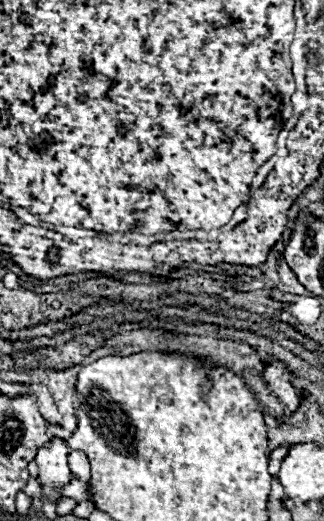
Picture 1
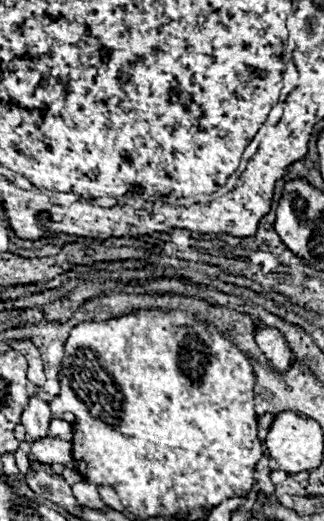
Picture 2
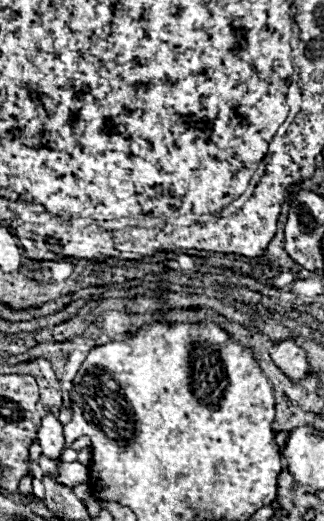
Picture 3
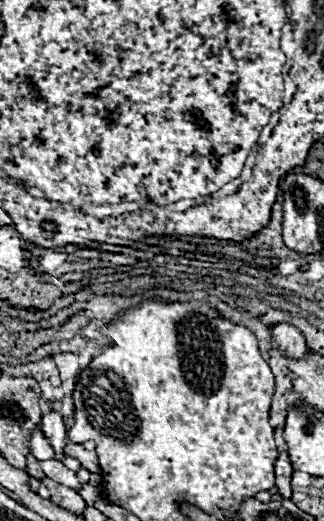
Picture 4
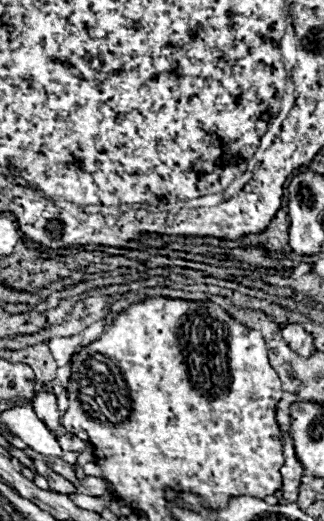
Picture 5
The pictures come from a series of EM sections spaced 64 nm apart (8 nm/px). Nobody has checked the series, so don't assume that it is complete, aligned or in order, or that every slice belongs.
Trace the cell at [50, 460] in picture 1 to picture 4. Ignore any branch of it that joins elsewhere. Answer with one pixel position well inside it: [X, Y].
[53, 426]

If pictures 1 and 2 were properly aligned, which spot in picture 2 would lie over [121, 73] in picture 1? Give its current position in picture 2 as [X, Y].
[116, 45]

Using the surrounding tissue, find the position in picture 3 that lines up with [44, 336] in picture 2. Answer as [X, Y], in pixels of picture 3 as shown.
[57, 366]

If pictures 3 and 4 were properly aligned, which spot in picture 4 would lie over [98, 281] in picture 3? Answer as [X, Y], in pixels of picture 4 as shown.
[93, 273]

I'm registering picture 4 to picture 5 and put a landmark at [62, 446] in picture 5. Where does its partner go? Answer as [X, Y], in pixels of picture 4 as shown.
[67, 454]

